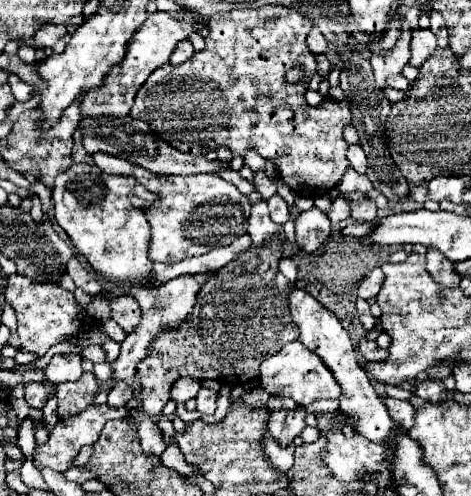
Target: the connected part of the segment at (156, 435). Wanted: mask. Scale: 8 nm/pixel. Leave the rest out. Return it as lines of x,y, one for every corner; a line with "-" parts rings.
149,417
139,423
139,439
141,439
141,447
145,447
145,451
151,453
151,455
161,455
163,449
165,449
165,441
163,441
161,429

